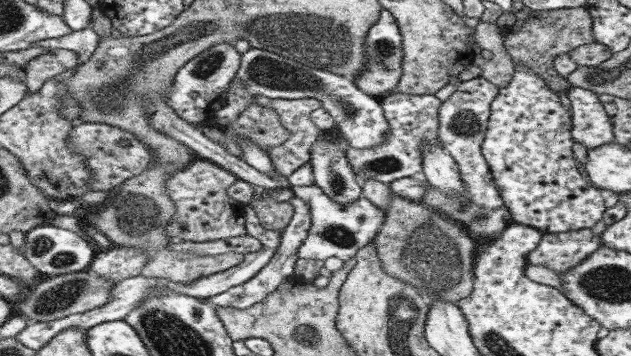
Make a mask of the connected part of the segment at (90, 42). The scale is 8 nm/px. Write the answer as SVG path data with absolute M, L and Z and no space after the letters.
M90 28L79 31L71 30L67 35L53 38L52 40L43 40L37 47L68 49L77 53L81 63L88 61L92 53L97 49L100 42L100 35Z

